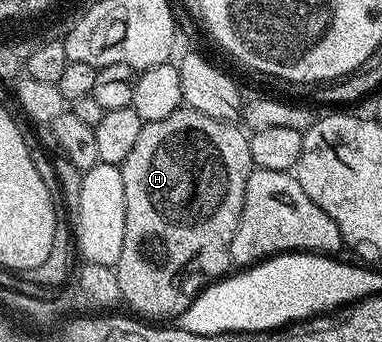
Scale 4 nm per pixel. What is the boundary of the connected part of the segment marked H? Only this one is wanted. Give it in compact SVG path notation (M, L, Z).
M183 107L177 109L172 115L168 115L168 119L145 122L139 137L136 139L136 144L132 146L132 151L128 151L128 159L122 161L120 168L124 179L124 207L126 210L124 211L124 247L120 247L120 259L116 266L116 272L119 279L120 298L123 302L127 301L135 309L135 311L133 310L135 314L145 315L150 319L161 318L158 317L161 313L168 312L177 303L178 292L182 289L178 280L185 273L207 273L210 279L218 279L227 272L227 270L225 271L226 268L231 268L230 248L232 247L232 239L236 235L236 227L240 223L246 184L255 168L250 154L250 138L241 128L238 130L238 127L237 124L229 121L217 121L200 111Z

